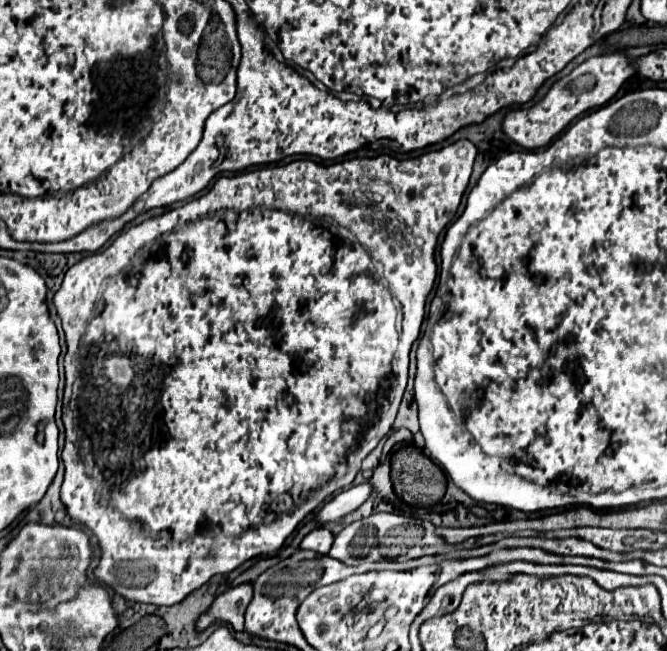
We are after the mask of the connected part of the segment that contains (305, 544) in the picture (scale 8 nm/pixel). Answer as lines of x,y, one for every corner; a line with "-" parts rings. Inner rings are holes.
318,527
318,529
310,531
310,533
302,539
300,547
302,547
302,549
312,549
312,551
324,555
324,553
330,551
332,543
334,543
334,533
332,533
330,529
326,529
326,527

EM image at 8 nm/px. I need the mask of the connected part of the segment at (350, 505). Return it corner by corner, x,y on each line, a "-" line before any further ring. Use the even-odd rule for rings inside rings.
360,483
360,485
352,485
344,491
340,491
330,503
326,503
320,513
318,513
318,521
324,523
336,523
340,521
340,517
344,517
346,513
358,509
372,493
372,483

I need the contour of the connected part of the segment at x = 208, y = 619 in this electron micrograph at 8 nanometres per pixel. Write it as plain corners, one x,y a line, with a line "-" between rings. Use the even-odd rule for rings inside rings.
242,583
242,585
226,589
222,595
216,597
210,611
200,617
198,629
206,629
214,621
226,621
234,627
234,631
242,631
244,613
246,613
246,607
250,605
252,595
254,595
252,583

